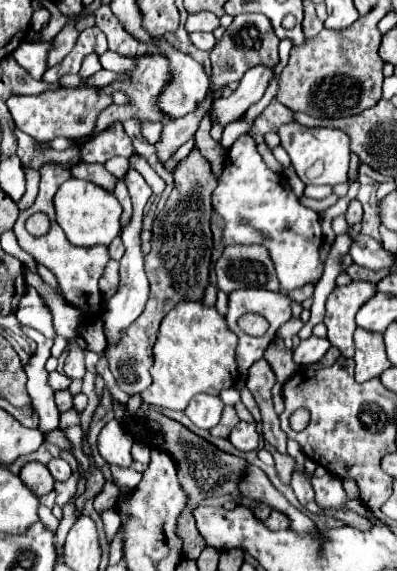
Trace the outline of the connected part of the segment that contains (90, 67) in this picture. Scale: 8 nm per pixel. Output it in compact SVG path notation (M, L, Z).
M88 55L82 63L82 69L80 69L80 77L92 77L96 71L100 71L100 61L98 61L98 55Z

